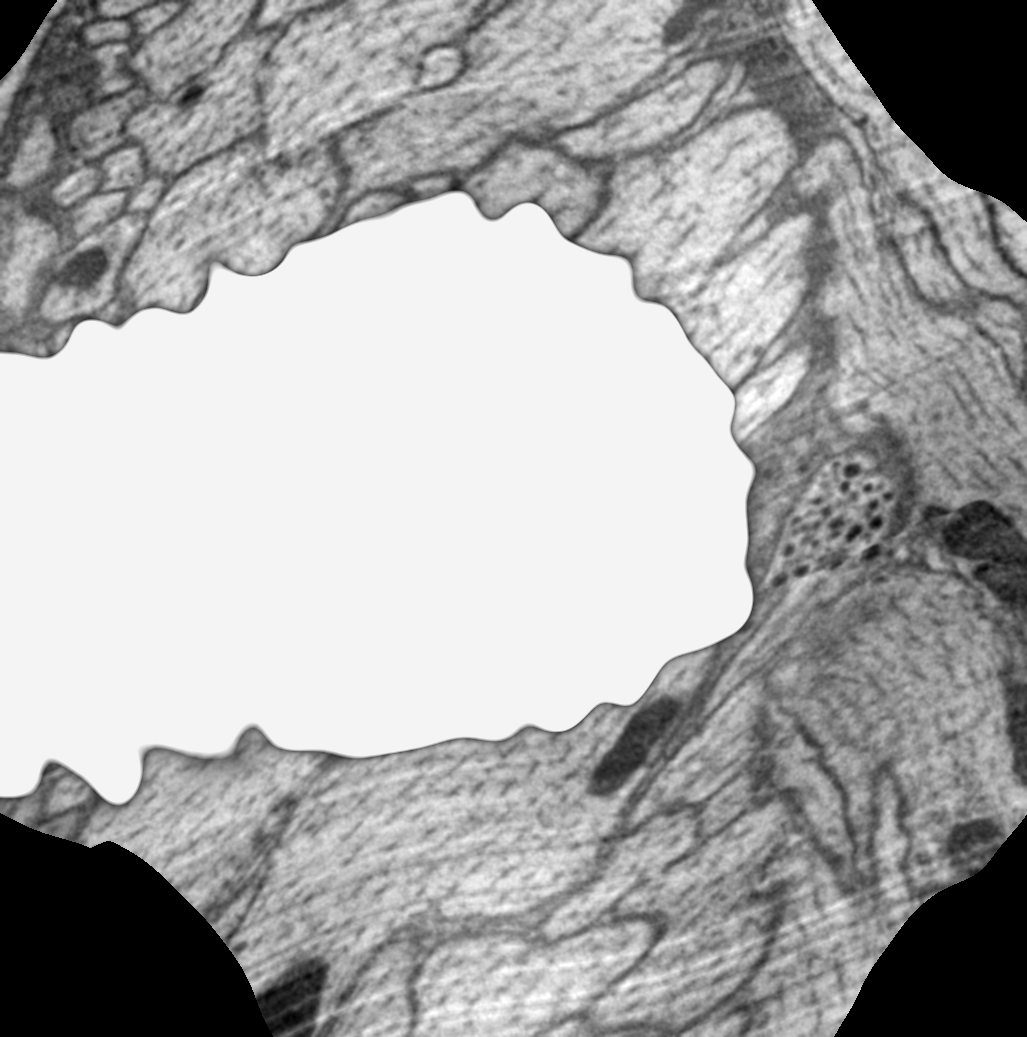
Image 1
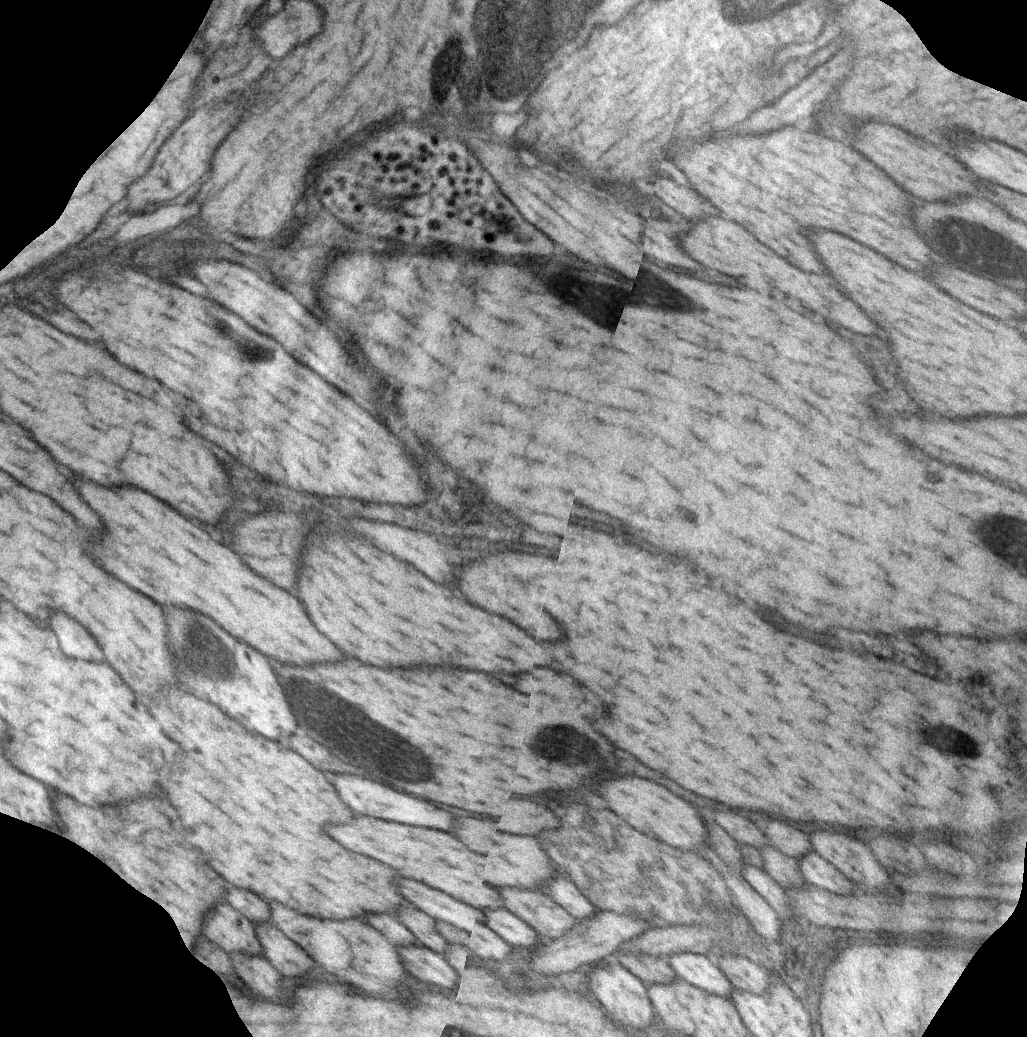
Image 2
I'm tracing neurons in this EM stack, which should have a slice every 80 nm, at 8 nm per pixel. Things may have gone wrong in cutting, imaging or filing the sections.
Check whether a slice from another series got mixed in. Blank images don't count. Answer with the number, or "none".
none

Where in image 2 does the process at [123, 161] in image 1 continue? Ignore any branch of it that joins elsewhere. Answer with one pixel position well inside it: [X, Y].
[229, 928]

